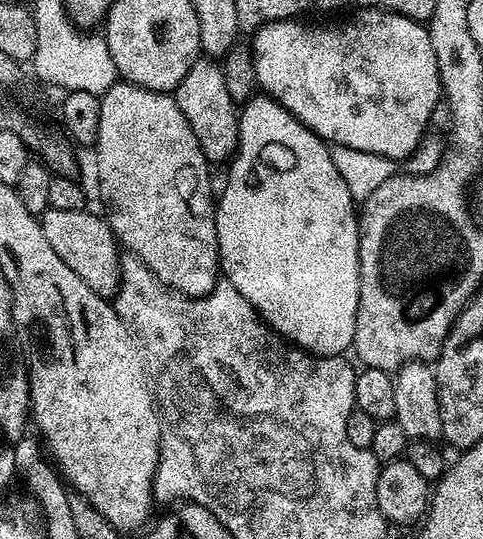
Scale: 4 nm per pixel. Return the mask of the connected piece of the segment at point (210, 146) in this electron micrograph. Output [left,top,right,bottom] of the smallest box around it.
[175,58,239,165]

